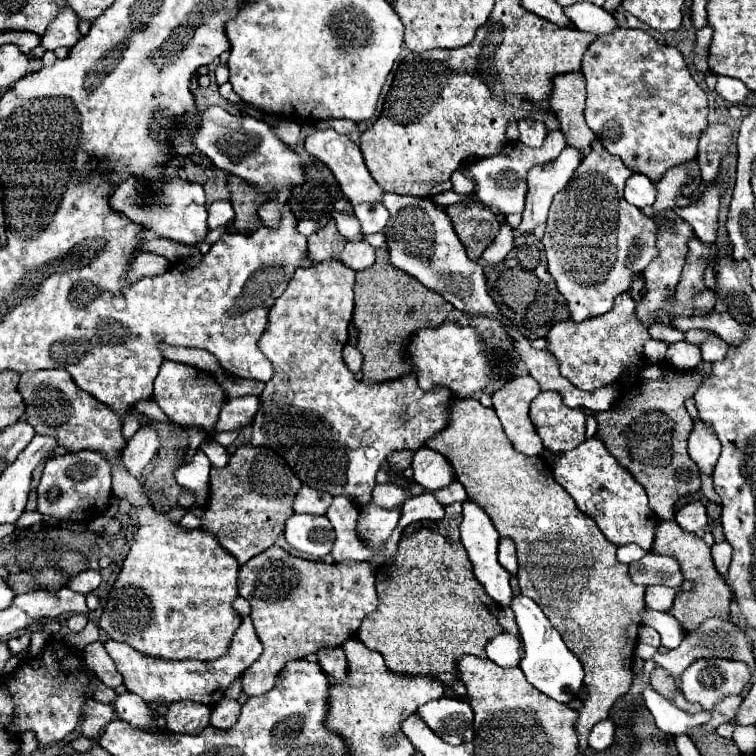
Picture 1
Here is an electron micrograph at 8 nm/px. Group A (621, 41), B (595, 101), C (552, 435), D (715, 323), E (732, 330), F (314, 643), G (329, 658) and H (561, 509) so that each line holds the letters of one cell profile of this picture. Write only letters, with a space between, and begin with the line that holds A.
A B
C
D E
F
G
H

